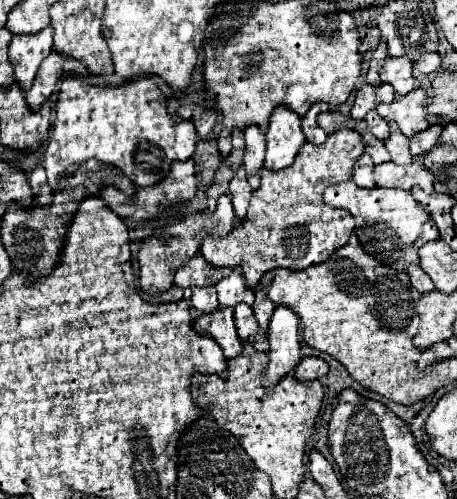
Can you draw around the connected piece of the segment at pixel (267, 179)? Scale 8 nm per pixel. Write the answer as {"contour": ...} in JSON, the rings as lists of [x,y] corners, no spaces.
{"contour":[[[338,129],[336,133],[328,135],[326,143],[322,143],[322,145],[304,143],[304,147],[300,149],[300,155],[296,155],[292,167],[286,167],[284,171],[262,169],[260,171],[262,185],[258,191],[254,191],[254,195],[250,199],[248,223],[236,223],[232,235],[228,235],[224,239],[204,239],[204,243],[202,243],[204,259],[208,259],[208,263],[212,263],[212,267],[232,267],[232,269],[242,267],[242,275],[246,277],[246,283],[252,289],[258,287],[258,283],[266,271],[272,271],[278,267],[284,267],[290,271],[302,271],[310,265],[324,263],[328,257],[334,255],[336,249],[340,249],[348,243],[352,231],[356,229],[352,215],[324,205],[324,201],[322,201],[324,185],[348,181],[352,177],[352,167],[354,167],[356,159],[364,153],[364,147],[366,147],[366,143],[362,141],[362,135],[358,131]]]}

